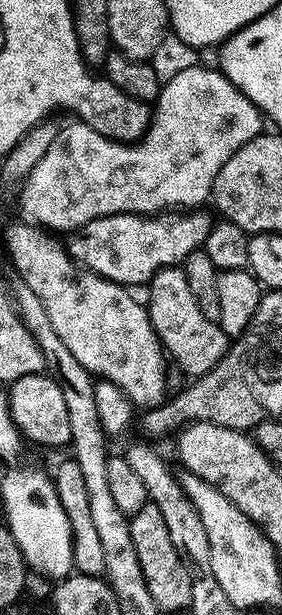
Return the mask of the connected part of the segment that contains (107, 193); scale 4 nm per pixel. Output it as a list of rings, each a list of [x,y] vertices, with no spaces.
[[[199,63],[188,67],[188,71],[180,71],[180,75],[176,75],[173,79],[164,82],[161,91],[158,93],[157,101],[152,105],[152,116],[150,119],[150,128],[146,130],[146,134],[142,136],[141,141],[133,143],[123,143],[121,141],[113,141],[104,135],[100,135],[100,131],[92,131],[92,127],[81,123],[73,123],[74,125],[63,124],[59,128],[56,135],[56,143],[52,143],[52,147],[48,147],[44,159],[40,159],[40,163],[36,163],[36,167],[32,167],[32,175],[27,179],[25,187],[22,188],[20,194],[20,202],[22,201],[22,209],[27,213],[31,222],[37,223],[39,226],[45,227],[50,231],[69,231],[78,229],[84,223],[88,223],[97,217],[104,215],[116,215],[117,213],[141,213],[143,215],[153,215],[163,211],[189,211],[205,206],[205,201],[211,200],[214,192],[214,180],[216,175],[220,175],[220,167],[224,167],[224,163],[228,163],[228,159],[232,159],[232,155],[240,147],[244,147],[244,143],[248,143],[264,129],[264,118],[262,112],[252,103],[252,99],[248,99],[248,95],[244,95],[235,85],[222,74],[221,68],[205,69],[205,64]]]

